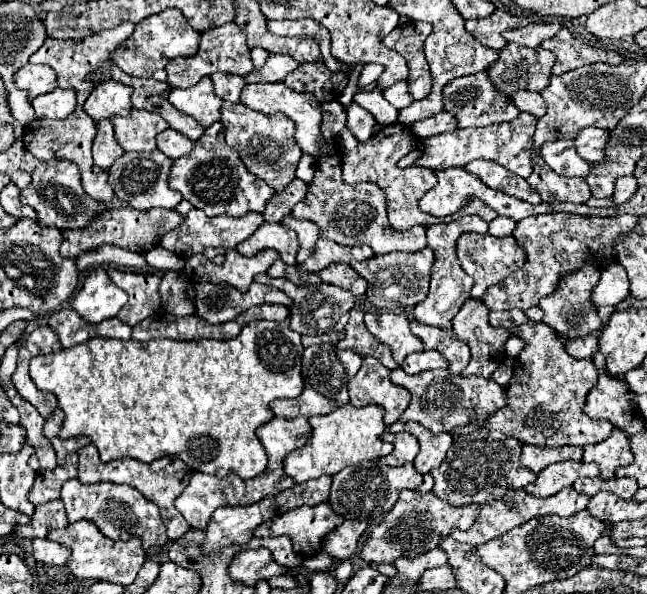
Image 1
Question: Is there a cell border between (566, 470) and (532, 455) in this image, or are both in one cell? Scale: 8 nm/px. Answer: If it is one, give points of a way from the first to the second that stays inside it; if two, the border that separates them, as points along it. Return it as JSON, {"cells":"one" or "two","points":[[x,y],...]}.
{"cells":"two","points":[[537,474],[553,463],[568,460],[583,461]]}

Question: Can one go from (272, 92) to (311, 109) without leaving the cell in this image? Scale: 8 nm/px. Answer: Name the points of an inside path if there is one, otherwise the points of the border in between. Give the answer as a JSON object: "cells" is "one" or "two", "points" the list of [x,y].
{"cells":"one","points":[[291,105]]}

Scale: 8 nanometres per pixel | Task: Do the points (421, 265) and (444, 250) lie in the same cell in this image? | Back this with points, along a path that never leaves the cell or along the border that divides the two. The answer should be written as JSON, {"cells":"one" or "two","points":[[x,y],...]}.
{"cells":"two","points":[[415,307],[427,298],[430,289],[430,272],[435,262],[435,252],[428,246]]}

